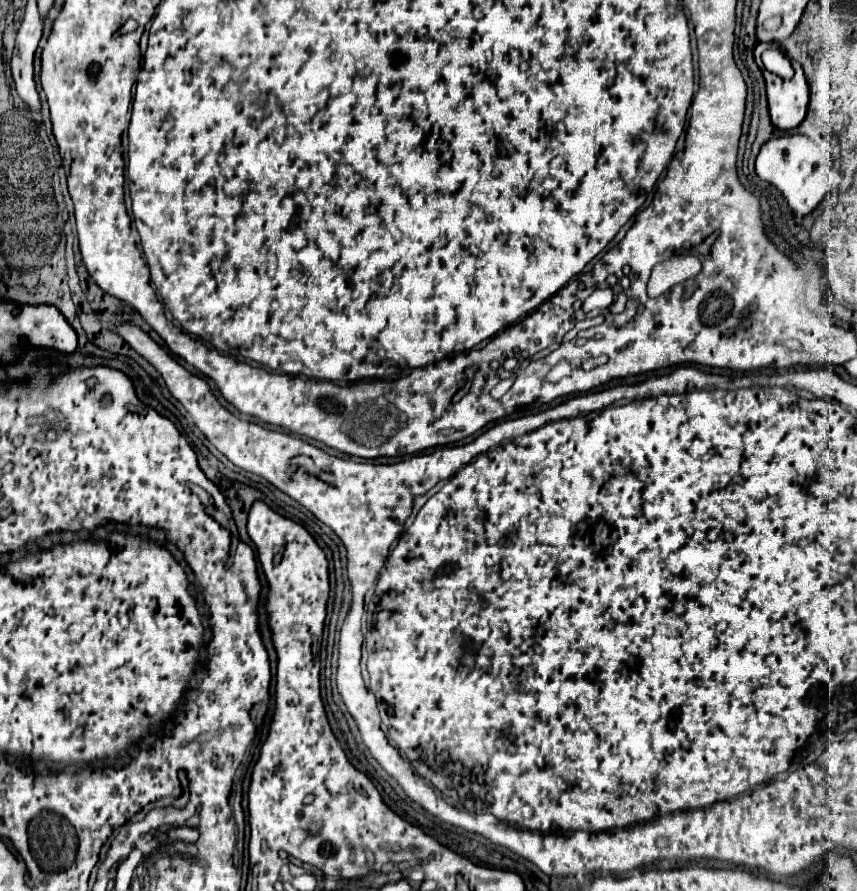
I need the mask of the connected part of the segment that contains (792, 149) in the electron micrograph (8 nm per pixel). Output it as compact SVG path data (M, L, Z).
M782 136L766 142L756 158L756 174L762 180L768 180L780 190L788 208L796 218L810 214L822 198L830 192L832 184L832 158L824 156L820 148L806 136Z

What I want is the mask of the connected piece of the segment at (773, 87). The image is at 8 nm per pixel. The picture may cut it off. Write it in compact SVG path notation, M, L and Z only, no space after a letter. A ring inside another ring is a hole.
M794 66L796 74L792 80L780 80L778 76L764 70L766 80L766 92L768 92L768 108L774 128L778 130L792 130L796 128L808 108L808 88L806 88L806 76L802 72L802 66Z

